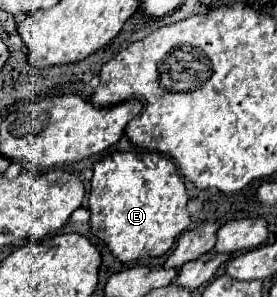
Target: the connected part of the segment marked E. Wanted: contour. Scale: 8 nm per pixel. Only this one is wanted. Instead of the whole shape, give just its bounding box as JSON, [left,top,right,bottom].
[88,152,190,262]

